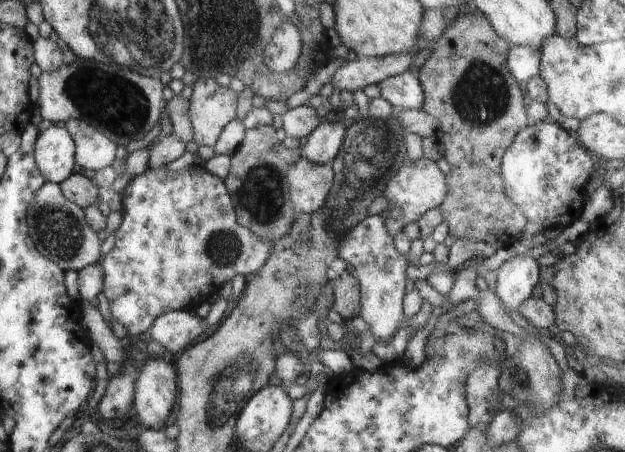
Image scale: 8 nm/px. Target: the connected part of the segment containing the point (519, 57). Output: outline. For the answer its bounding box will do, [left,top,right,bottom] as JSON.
[505,43,541,85]

